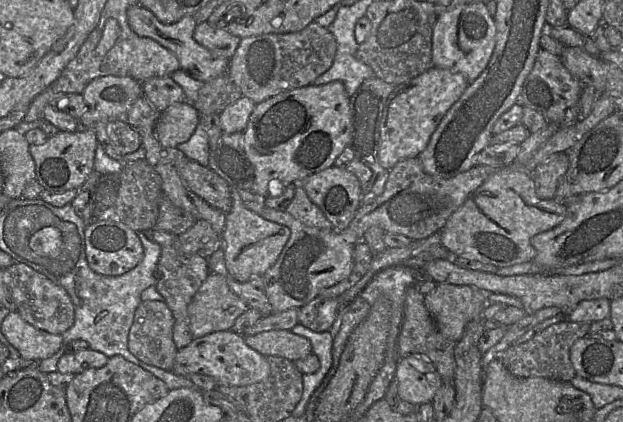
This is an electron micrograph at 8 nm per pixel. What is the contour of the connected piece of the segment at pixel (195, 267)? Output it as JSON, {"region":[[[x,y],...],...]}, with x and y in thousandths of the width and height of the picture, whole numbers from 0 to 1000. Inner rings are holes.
{"region":[[[239,543],[234,559],[258,583],[258,602],[250,637],[250,682],[276,737],[279,751],[278,806],[284,827],[300,820],[310,796],[305,787],[305,758],[300,727],[324,671],[335,654],[332,611],[319,602],[295,602],[284,590],[284,564],[274,550]]]}

